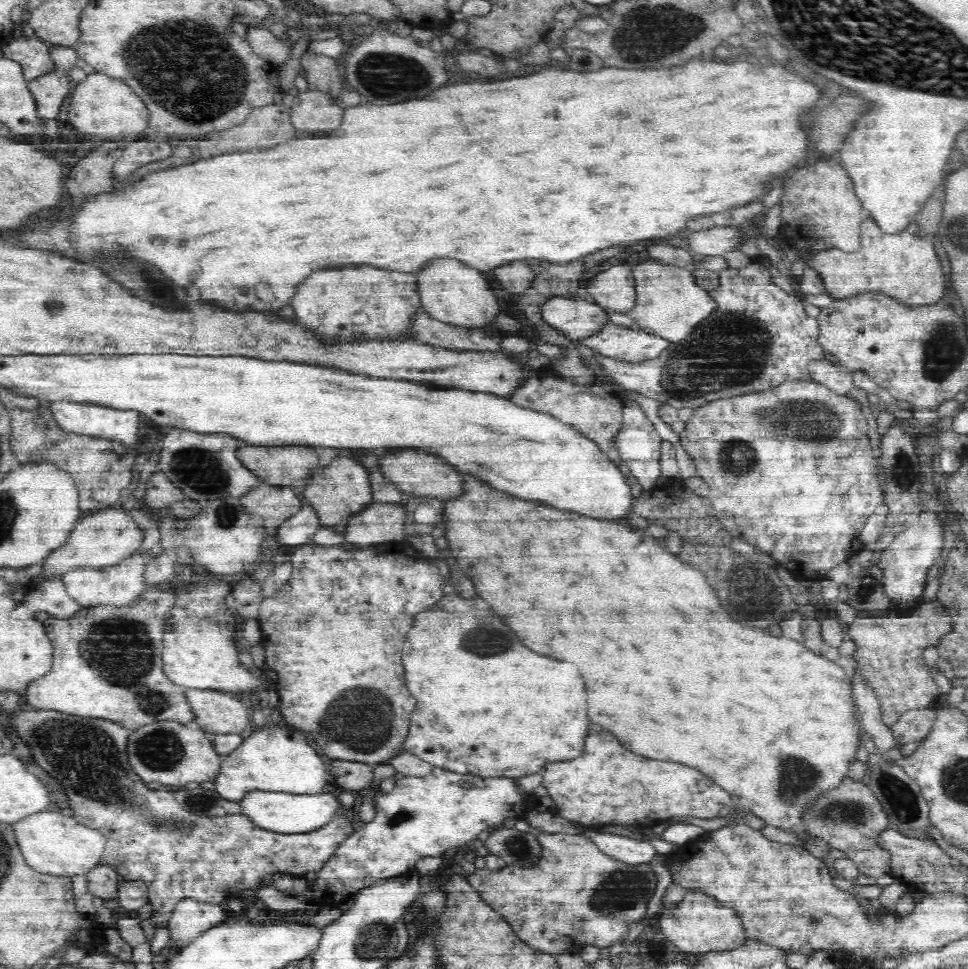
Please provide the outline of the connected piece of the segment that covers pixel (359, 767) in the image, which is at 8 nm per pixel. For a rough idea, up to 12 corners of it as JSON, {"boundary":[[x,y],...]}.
{"boundary":[[336,760],[332,780],[344,790],[364,790],[373,764]]}

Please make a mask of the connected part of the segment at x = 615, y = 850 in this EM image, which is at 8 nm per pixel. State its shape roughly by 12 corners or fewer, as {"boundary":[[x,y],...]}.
{"boundary":[[583,828],[578,836],[600,852],[628,864],[658,856],[654,840]]}

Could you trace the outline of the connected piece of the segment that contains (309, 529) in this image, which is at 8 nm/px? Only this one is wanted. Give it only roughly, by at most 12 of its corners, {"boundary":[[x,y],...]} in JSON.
{"boundary":[[302,493],[300,512],[274,532],[283,547],[312,543],[320,528],[316,512]]}

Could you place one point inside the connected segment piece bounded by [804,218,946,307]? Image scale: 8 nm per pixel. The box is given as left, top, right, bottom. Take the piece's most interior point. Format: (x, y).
(904, 267)

